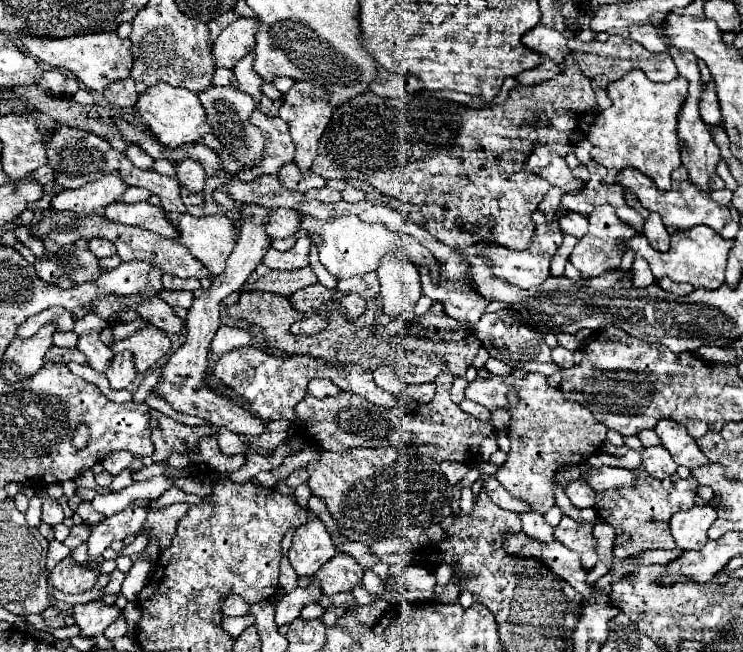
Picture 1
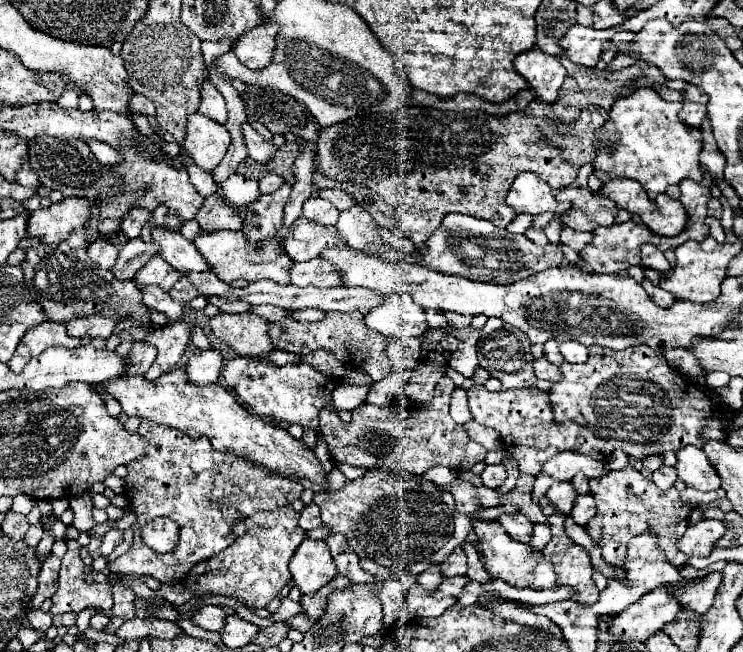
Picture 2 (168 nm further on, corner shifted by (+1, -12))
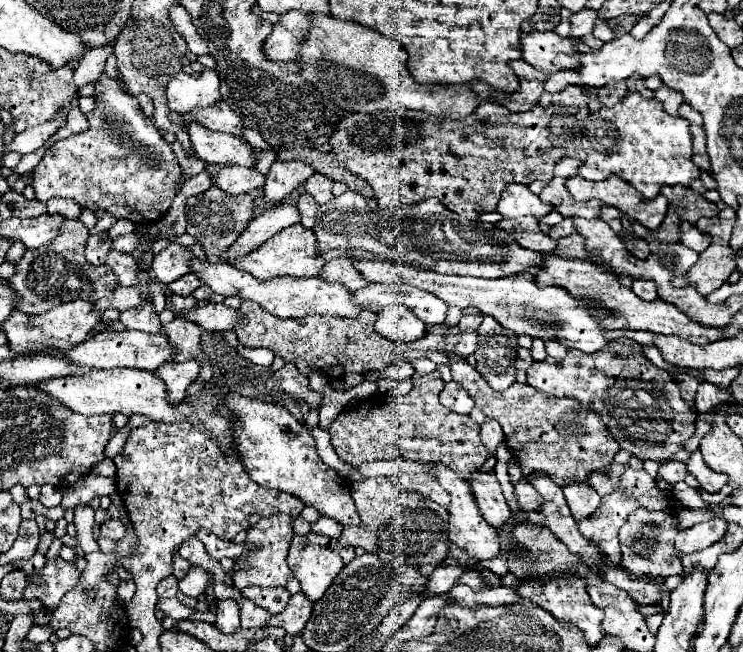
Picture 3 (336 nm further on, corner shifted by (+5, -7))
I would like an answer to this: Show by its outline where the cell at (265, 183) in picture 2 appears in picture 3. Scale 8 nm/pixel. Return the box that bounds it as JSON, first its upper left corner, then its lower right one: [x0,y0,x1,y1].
[213,167,266,195]

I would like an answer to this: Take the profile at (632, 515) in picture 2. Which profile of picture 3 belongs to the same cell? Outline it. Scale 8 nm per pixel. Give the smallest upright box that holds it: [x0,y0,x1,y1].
[577,467,675,564]

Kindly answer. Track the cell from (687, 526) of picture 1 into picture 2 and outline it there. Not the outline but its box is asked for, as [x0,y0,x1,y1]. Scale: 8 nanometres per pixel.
[677,520,725,558]

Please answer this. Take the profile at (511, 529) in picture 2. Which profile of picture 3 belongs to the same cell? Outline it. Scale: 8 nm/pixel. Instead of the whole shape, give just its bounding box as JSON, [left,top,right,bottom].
[467,471,513,529]

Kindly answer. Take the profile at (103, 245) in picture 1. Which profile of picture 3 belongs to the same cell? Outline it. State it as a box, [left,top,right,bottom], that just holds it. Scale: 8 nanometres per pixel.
[85,233,111,265]

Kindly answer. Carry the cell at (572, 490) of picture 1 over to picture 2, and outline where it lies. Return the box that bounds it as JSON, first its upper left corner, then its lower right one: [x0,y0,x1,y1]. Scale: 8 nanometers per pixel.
[571,494,595,526]

